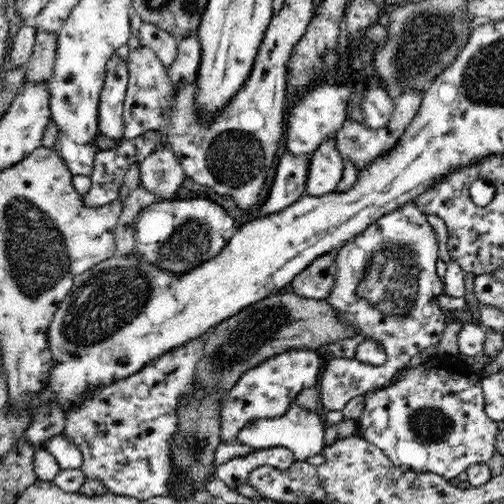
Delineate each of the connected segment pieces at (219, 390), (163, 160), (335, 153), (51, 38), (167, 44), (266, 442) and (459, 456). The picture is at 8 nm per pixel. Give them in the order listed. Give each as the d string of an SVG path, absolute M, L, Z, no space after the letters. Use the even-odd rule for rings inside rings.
M289 289L266 296L244 310L220 322L204 335L204 356L196 366L194 390L185 401L178 401L178 428L169 440L174 478L174 500L193 498L195 491L205 489L206 478L215 475L214 454L221 442L221 411L226 394L246 371L264 360L291 349L317 350L328 343L356 335L355 328L337 318L337 312L325 299L298 296Z
M164 135L160 150L150 153L140 165L142 187L154 193L159 200L177 198L178 188L184 182L185 170L172 151L171 141Z
M324 139L309 158L305 194L322 196L336 191L345 165L341 153L337 150L336 139Z
M36 28L36 40L27 62L25 82L33 83L50 80L53 75L58 34Z
M133 9L130 12L130 26L132 36L140 40L142 47L151 48L164 67L168 68L174 62L180 39L152 23L142 21Z
M295 400L290 404L289 412L285 416L274 419L256 419L252 423L247 424L238 432L238 440L240 444L252 446L256 450L267 449L270 447L286 447L295 455L297 461L304 463L304 460L310 456L316 456L323 449L325 444L324 433L327 424L322 424L322 416L319 413L310 413L310 411L302 408Z
M441 353L432 362L425 361L408 370L403 378L387 388L368 393L363 401L364 412L356 421L358 434L383 450L402 470L433 472L450 482L457 482L460 472L490 460L496 450L500 423L493 422L485 412L484 378L484 372L476 370L470 360L463 359L461 355L447 356Z

